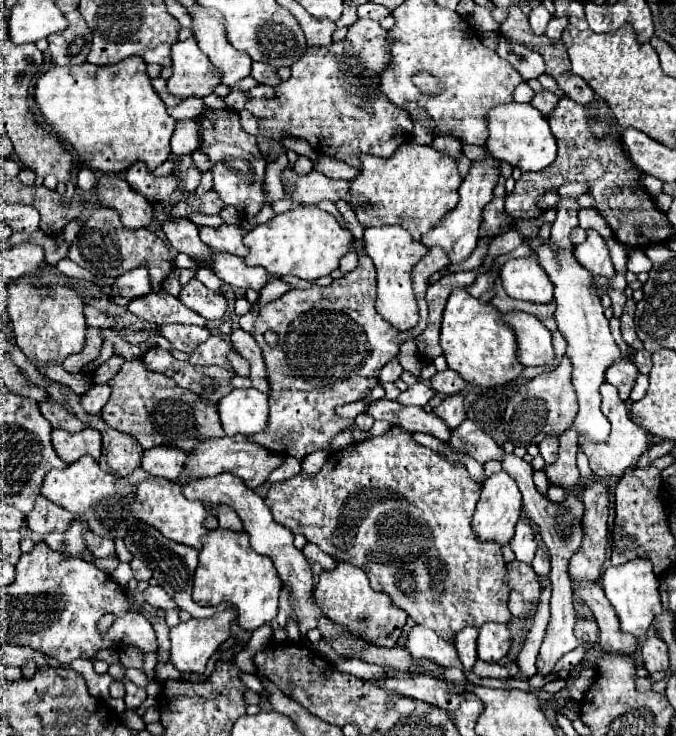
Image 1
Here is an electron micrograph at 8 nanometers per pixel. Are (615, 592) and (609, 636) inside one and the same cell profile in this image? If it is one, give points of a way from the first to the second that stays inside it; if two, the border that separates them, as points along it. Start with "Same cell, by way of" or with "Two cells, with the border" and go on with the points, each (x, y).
Two cells, with the border (599, 582), (599, 587), (602, 587), (603, 593), (610, 601), (611, 607), (615, 610), (620, 630), (638, 639)

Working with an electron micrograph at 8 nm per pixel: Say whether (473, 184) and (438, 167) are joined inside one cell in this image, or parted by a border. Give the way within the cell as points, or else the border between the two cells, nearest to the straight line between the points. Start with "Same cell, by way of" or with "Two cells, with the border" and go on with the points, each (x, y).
Two cells, with the border (421, 241), (421, 237), (430, 228), (438, 225), (439, 221), (458, 205), (458, 190), (462, 185), (463, 179)

